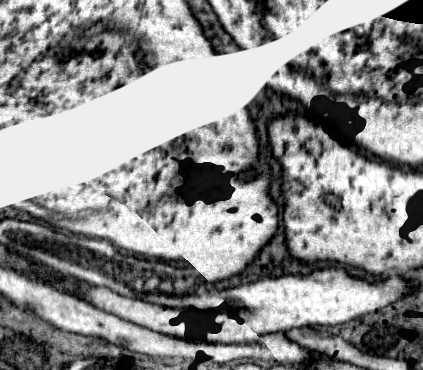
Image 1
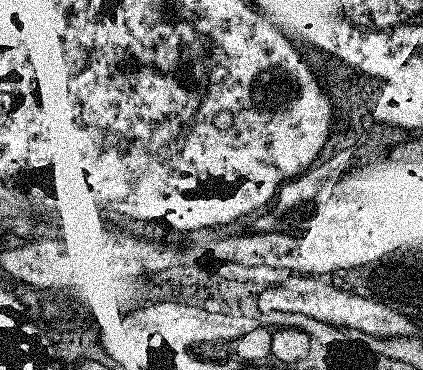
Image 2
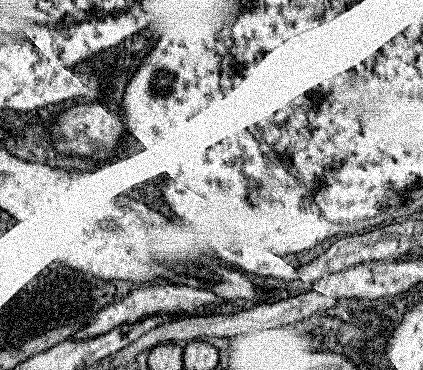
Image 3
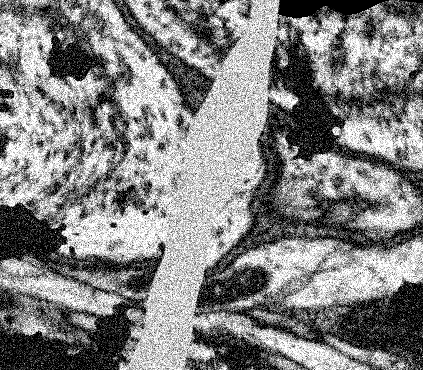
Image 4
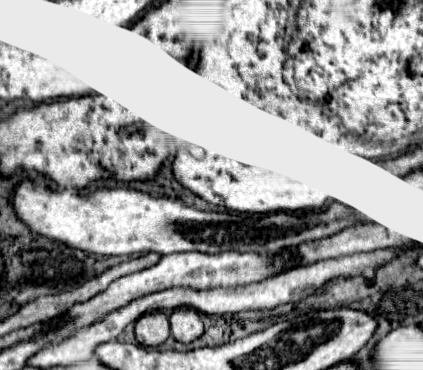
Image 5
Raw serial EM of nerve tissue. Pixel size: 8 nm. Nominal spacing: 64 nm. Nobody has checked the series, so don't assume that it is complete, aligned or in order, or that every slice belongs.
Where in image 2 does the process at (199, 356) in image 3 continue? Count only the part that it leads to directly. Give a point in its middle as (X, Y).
(251, 344)

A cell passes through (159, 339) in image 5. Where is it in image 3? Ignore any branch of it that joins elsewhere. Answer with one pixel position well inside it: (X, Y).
(165, 361)

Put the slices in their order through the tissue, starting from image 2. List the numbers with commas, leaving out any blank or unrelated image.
2, 3, 4, 5, 1

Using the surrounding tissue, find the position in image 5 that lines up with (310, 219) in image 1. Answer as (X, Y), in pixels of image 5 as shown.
(147, 150)

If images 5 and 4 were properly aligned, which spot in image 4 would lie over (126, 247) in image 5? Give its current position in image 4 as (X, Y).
(289, 300)

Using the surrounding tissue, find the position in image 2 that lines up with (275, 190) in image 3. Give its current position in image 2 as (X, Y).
(178, 157)

